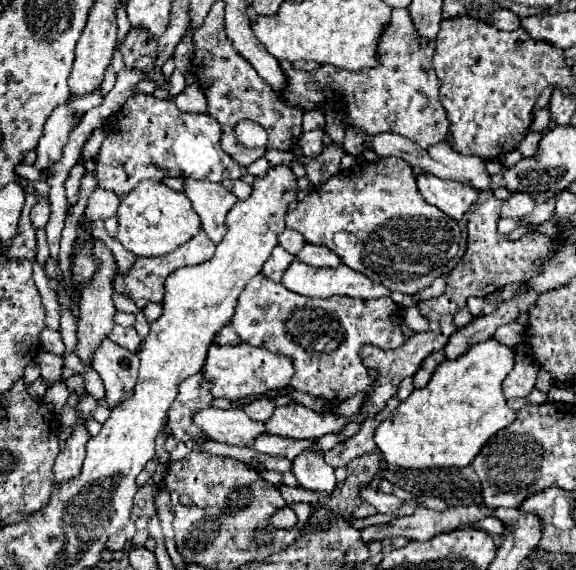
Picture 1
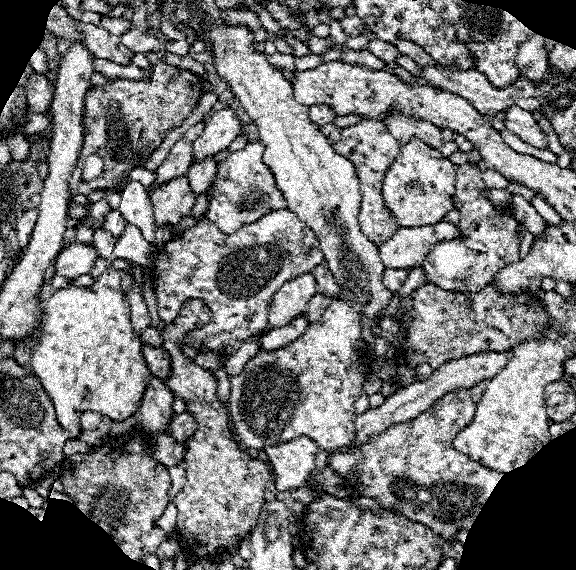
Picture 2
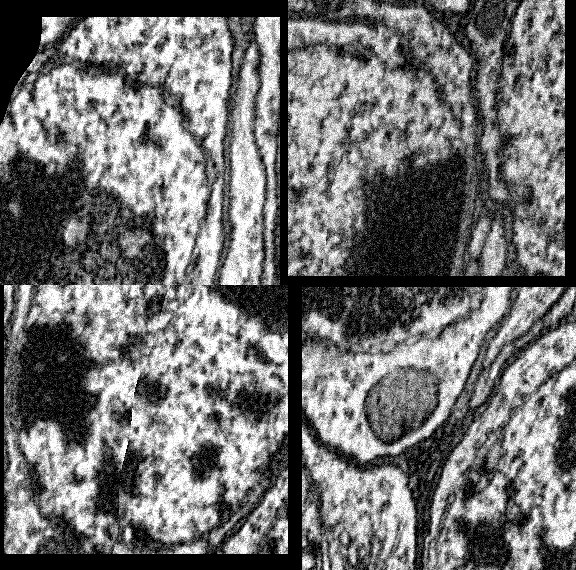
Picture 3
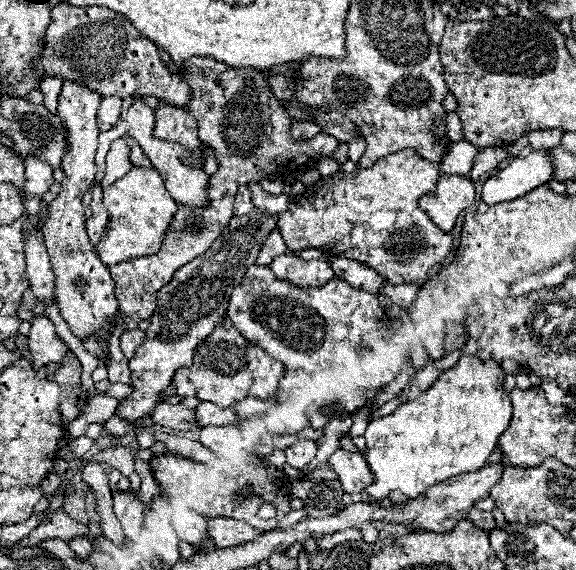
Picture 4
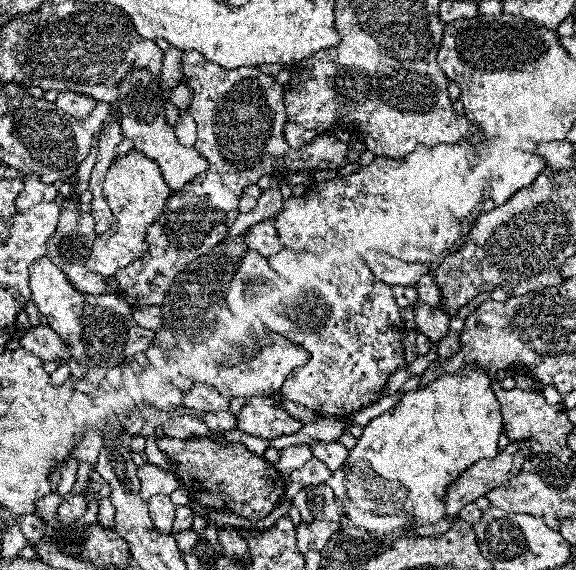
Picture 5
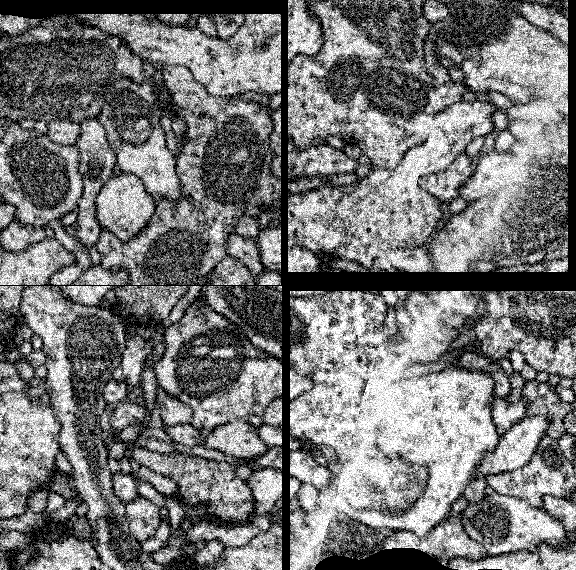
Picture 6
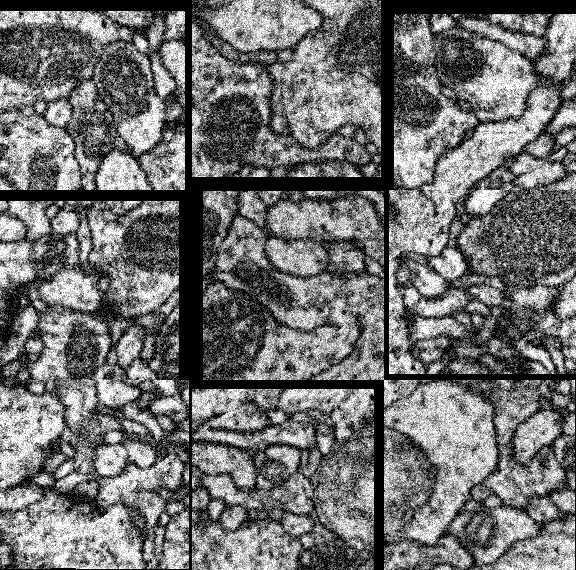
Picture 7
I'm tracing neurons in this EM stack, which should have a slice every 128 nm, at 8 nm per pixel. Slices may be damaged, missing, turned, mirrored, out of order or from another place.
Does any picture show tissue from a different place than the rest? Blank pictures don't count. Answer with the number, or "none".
3

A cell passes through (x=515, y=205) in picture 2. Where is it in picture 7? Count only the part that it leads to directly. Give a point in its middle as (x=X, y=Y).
(x=41, y=161)

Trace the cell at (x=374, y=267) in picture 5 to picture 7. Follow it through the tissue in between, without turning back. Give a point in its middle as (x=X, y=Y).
(x=452, y=265)

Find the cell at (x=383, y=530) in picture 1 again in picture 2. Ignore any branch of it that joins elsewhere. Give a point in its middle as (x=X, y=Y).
(x=25, y=225)

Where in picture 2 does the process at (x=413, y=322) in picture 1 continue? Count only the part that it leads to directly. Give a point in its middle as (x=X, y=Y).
(x=209, y=361)

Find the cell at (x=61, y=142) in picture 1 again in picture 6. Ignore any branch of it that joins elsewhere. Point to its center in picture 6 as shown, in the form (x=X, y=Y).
(x=16, y=238)

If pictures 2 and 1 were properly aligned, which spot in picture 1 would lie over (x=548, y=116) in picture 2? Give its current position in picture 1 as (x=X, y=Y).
(x=25, y=139)

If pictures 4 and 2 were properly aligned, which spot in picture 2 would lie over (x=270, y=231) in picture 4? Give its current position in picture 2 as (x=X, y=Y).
(x=349, y=292)

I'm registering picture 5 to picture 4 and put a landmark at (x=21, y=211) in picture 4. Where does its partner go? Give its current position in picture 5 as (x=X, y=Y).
(x=21, y=210)

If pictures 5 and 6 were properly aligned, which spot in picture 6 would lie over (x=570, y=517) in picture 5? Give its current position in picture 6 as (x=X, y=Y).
(x=573, y=505)

